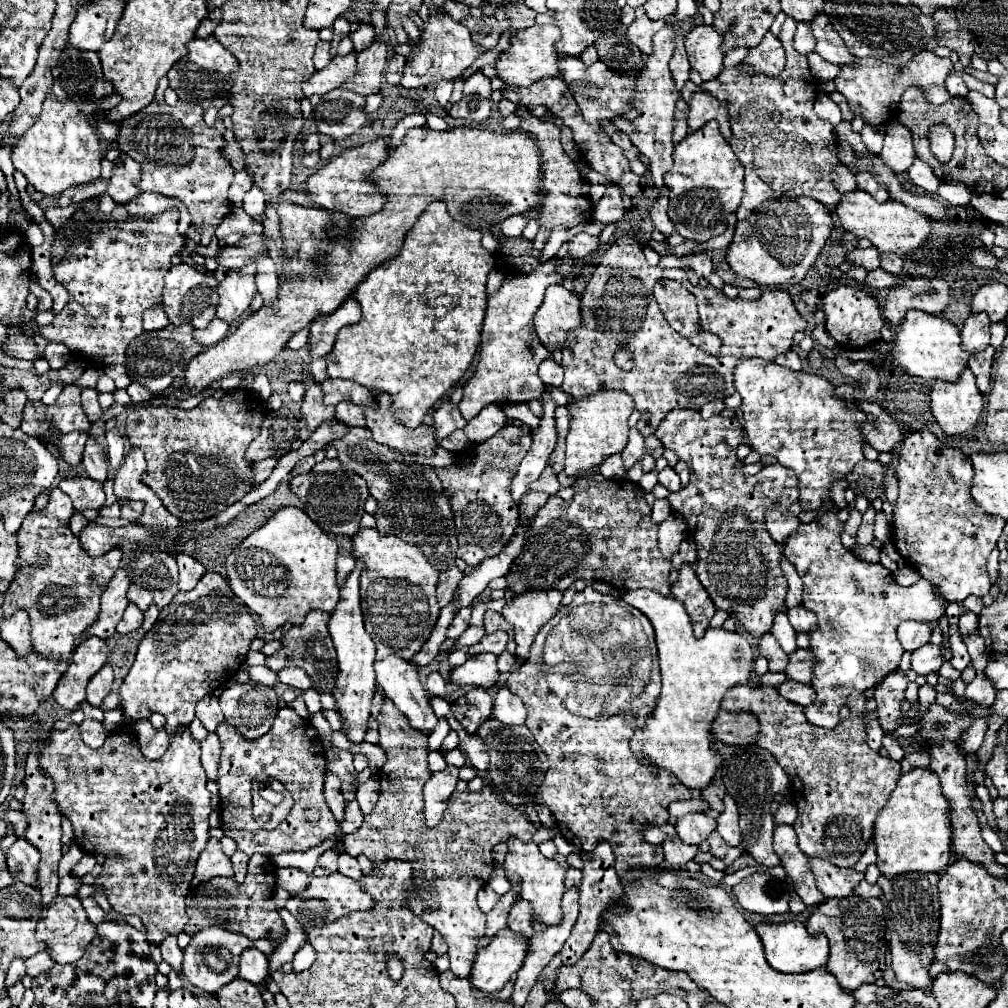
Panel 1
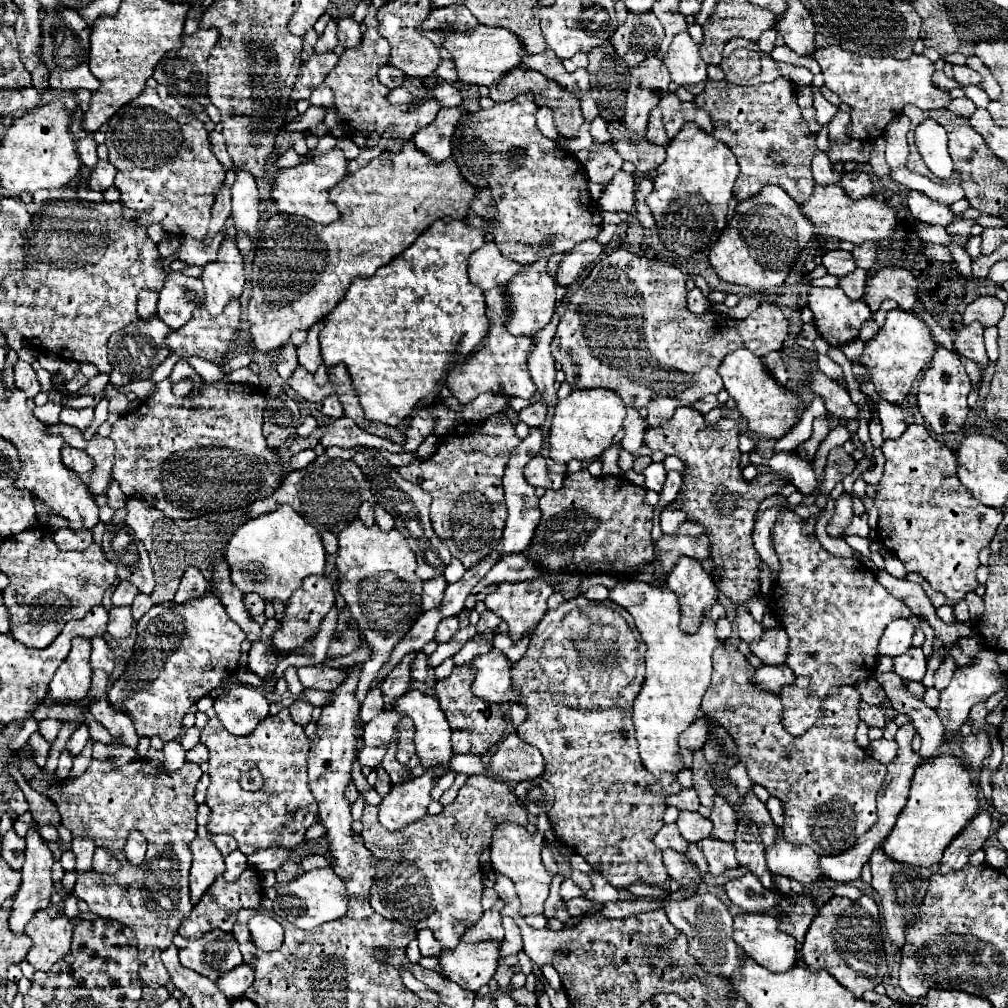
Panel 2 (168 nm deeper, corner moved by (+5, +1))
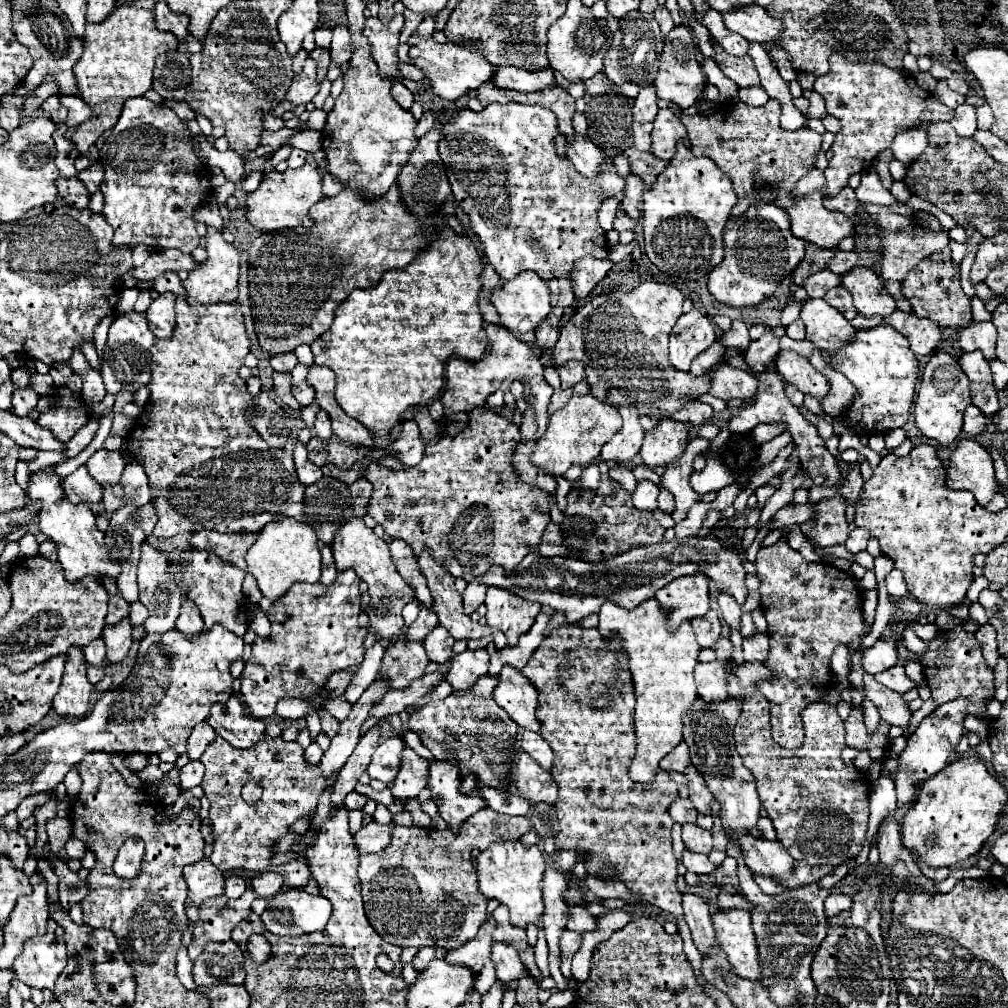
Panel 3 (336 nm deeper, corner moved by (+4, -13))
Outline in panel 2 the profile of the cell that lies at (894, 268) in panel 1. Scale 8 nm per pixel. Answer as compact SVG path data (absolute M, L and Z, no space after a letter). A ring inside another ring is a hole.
M866 243L866 245L854 247L852 257L854 257L856 267L862 267L866 271L874 269L874 263L876 263L876 247L874 247L874 243Z

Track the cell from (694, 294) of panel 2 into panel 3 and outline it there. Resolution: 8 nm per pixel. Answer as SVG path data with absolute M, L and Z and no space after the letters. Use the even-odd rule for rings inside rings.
M699 309L683 313L675 323L675 329L669 335L669 357L671 365L689 371L691 361L707 351L717 341L715 327Z

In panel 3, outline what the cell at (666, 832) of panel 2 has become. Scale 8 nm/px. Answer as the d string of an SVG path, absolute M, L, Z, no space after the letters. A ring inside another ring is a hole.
M685 849L685 851L683 851L681 863L685 865L685 869L687 869L687 871L693 871L693 873L711 873L711 871L715 869L715 865L707 859L707 855L691 853L689 849Z

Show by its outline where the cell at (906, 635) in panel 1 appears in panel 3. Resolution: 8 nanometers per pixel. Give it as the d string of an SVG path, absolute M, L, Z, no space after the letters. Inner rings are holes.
M877 641L873 647L863 651L863 669L871 675L887 671L887 667L895 667L901 663L899 653L897 653L897 641Z

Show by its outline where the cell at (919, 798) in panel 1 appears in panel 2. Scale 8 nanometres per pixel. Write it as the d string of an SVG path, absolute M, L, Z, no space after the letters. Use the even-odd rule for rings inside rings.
M938 755L926 763L920 763L910 785L906 807L884 841L884 853L896 861L918 867L938 865L950 841L956 839L956 835L960 835L978 813L978 801L978 789L958 757Z

